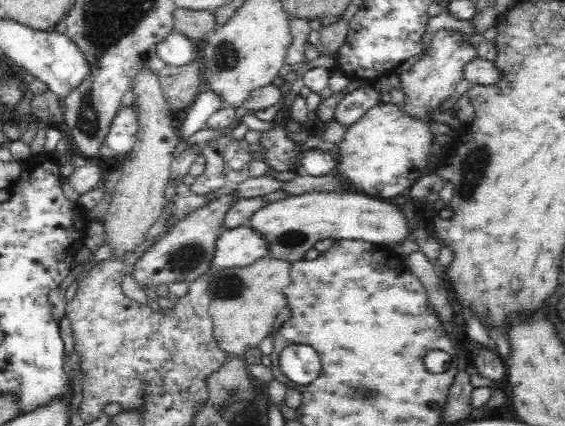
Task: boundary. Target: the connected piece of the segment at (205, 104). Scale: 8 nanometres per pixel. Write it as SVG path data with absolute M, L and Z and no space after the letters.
M203 88L196 100L187 108L188 113L179 129L181 138L188 139L194 133L198 133L200 129L204 129L210 116L222 107L224 107L223 101L211 90Z

